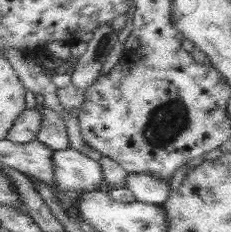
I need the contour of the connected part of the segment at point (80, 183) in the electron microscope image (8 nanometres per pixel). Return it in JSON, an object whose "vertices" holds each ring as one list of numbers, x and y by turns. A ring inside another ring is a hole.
{"vertices":[[72,147,55,151,54,163,56,163,55,186,60,191,96,192,100,190,100,184,106,180,98,160]]}

